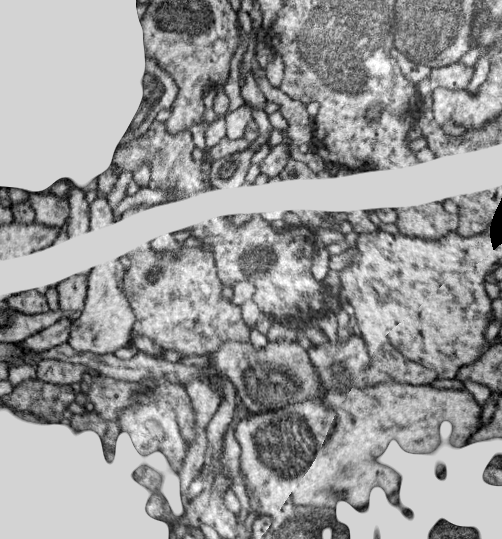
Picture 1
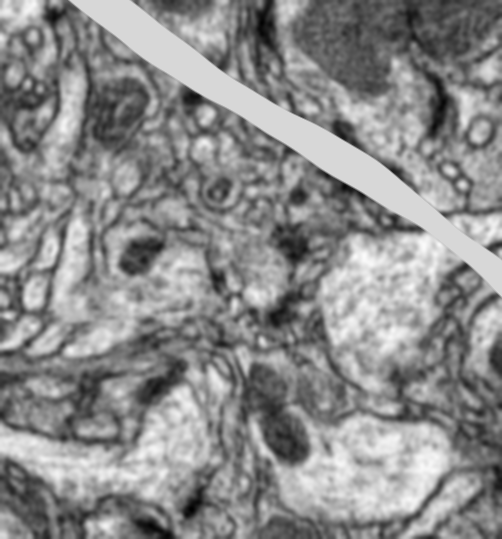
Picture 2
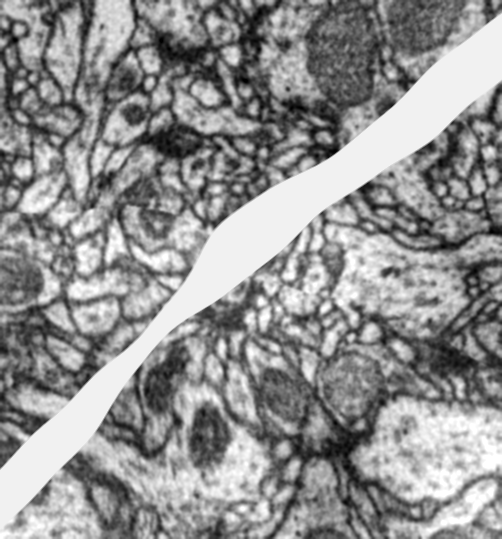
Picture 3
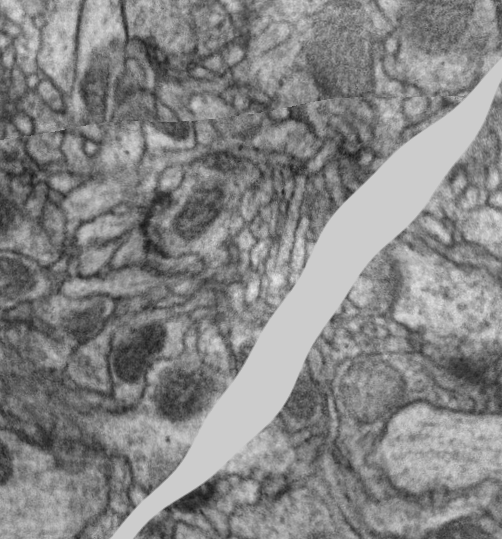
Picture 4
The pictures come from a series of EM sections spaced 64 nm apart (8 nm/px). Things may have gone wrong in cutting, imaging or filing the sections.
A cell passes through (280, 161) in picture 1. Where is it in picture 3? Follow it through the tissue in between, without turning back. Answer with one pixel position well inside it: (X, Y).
(221, 166)

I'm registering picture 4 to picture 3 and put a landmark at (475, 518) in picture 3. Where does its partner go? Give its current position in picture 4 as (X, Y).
(488, 509)

